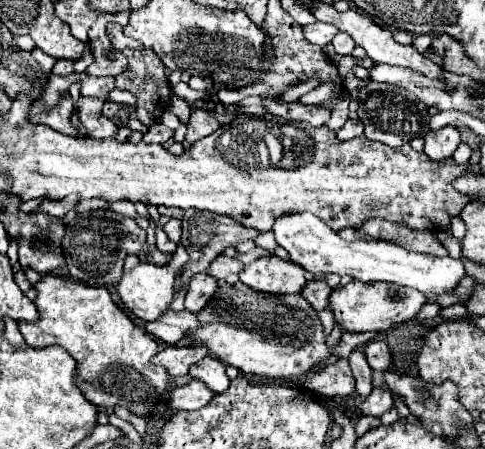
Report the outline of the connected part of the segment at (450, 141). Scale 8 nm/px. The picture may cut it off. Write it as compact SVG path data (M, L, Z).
M444 126L436 132L428 132L424 136L426 144L424 144L424 152L428 158L432 160L446 160L452 158L454 150L460 144L460 132L454 126Z

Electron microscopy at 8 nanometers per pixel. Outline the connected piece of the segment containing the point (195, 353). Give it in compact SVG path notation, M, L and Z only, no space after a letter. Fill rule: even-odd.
M168 346L168 348L160 350L152 358L152 362L164 366L168 370L168 374L172 378L176 378L176 376L186 376L188 374L188 368L192 364L200 362L204 356L208 356L208 352L206 352L204 346L184 346L184 348Z

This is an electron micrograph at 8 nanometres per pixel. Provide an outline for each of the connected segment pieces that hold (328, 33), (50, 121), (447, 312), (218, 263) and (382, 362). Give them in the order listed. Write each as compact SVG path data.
M314 22L304 26L304 36L306 40L310 40L312 44L318 46L326 46L328 42L332 42L332 38L338 34L338 28L332 24L324 24L324 22Z
M62 96L62 100L58 102L58 106L52 110L52 112L46 112L46 114L40 114L36 116L34 120L38 120L40 124L46 124L50 126L52 130L60 132L60 134L68 134L68 136L76 136L76 128L70 124L70 114L72 114L72 98L70 96Z
M456 304L452 308L442 308L440 316L444 320L450 320L450 322L454 322L454 320L466 320L468 318L468 310L466 310L464 304Z
M218 256L214 258L214 262L210 264L210 274L218 280L226 280L230 274L240 274L244 270L244 264L236 258L228 258L228 256Z
M384 340L368 342L364 354L366 354L366 360L372 370L388 370L392 366L392 354Z

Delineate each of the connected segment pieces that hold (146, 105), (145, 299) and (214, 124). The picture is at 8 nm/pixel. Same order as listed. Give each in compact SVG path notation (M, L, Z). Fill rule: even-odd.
M116 22L110 24L108 36L110 36L112 46L128 58L128 70L116 78L116 86L120 90L128 90L128 92L132 92L136 96L136 100L138 100L136 112L138 112L140 122L146 124L146 126L152 126L154 122L160 120L162 112L170 108L172 90L168 86L168 78L164 74L164 66L162 66L162 62L158 62L158 56L150 48L144 48L138 40L132 40L132 38L124 36L120 24L116 24Z
M178 244L176 252L174 252L174 256L172 256L172 260L170 260L170 264L166 264L166 266L154 266L154 264L150 264L150 262L142 262L142 264L138 264L132 272L124 272L124 274L122 274L122 280L120 280L118 286L116 286L116 290L118 290L118 294L120 294L122 302L124 302L124 306L126 306L130 312L134 312L138 318L142 318L144 322L154 322L154 320L158 320L166 310L170 310L170 304L172 304L172 300L174 300L174 296L176 296L176 290L174 290L176 272L178 272L188 260L190 260L188 250L186 250L182 244Z
M186 102L186 104L192 106L192 116L190 116L190 126L188 126L186 140L182 146L184 146L184 150L190 150L192 142L196 142L198 138L206 138L206 134L214 134L214 130L218 130L220 122L208 108L196 108L194 102Z

